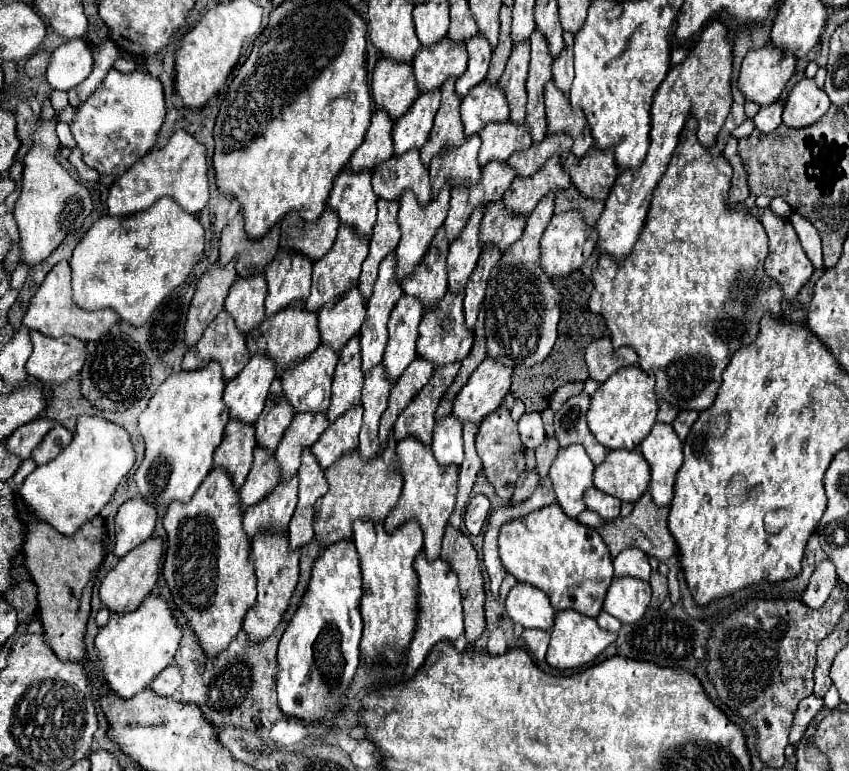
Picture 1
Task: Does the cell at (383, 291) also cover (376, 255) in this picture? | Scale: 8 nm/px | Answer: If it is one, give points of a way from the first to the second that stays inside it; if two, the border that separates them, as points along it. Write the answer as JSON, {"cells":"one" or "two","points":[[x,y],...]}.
{"cells":"two","points":[[366,302],[369,302],[369,299],[371,298],[373,287],[378,277],[380,264],[384,262],[384,260],[388,258],[390,254],[394,254]]}

